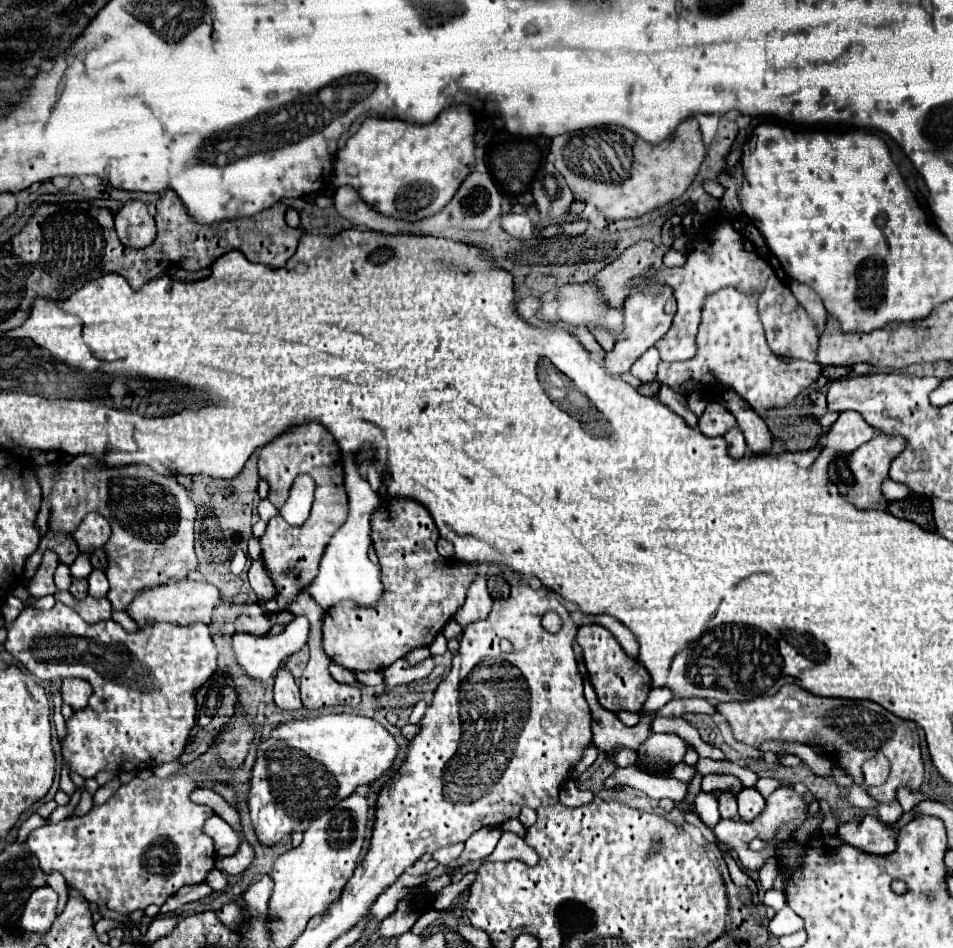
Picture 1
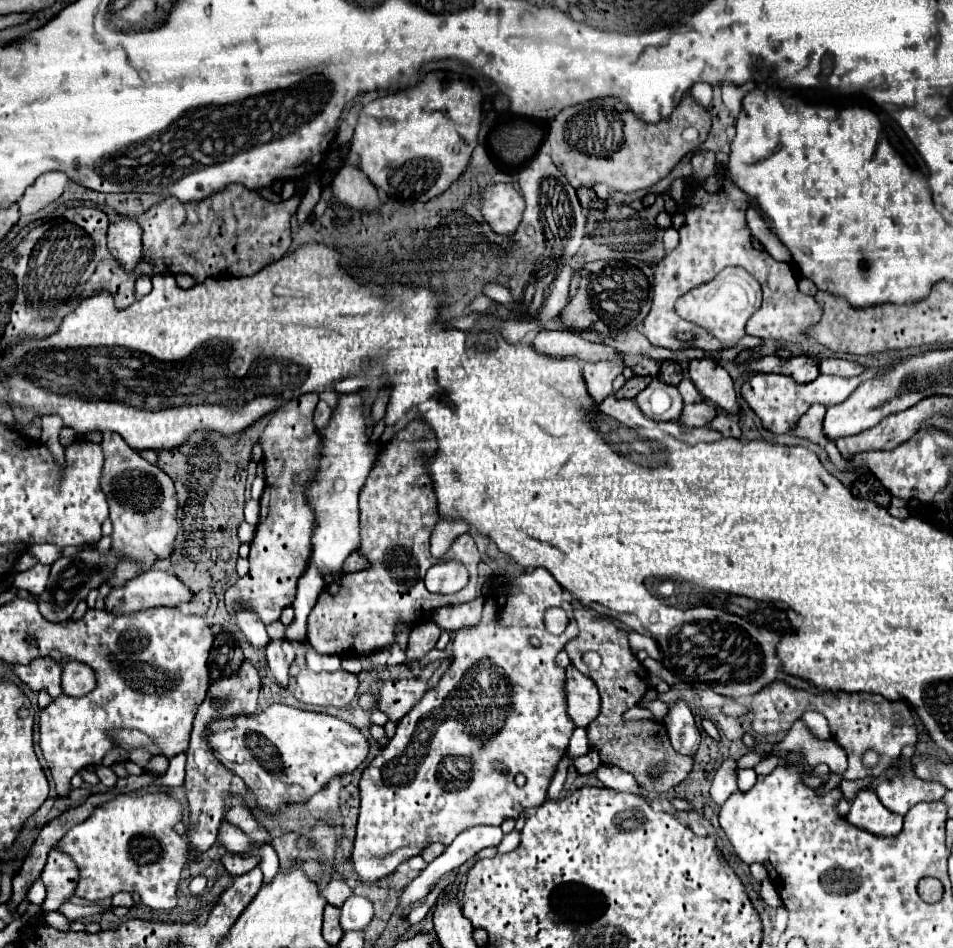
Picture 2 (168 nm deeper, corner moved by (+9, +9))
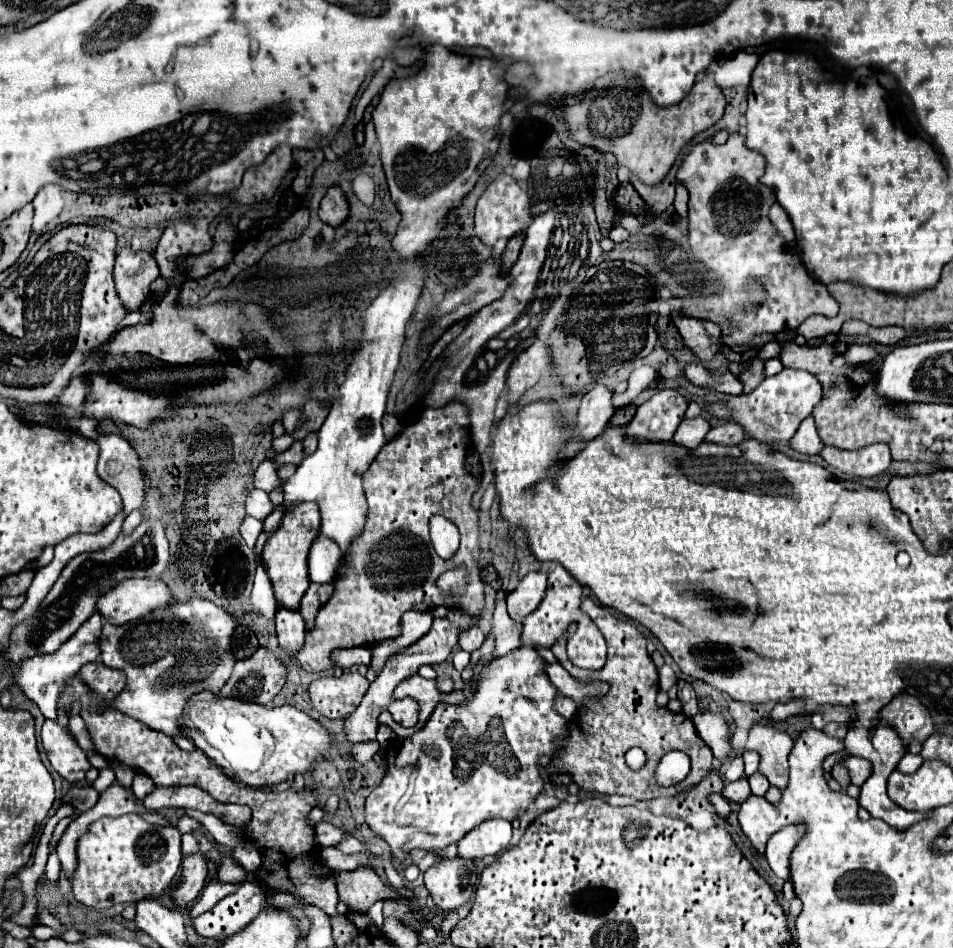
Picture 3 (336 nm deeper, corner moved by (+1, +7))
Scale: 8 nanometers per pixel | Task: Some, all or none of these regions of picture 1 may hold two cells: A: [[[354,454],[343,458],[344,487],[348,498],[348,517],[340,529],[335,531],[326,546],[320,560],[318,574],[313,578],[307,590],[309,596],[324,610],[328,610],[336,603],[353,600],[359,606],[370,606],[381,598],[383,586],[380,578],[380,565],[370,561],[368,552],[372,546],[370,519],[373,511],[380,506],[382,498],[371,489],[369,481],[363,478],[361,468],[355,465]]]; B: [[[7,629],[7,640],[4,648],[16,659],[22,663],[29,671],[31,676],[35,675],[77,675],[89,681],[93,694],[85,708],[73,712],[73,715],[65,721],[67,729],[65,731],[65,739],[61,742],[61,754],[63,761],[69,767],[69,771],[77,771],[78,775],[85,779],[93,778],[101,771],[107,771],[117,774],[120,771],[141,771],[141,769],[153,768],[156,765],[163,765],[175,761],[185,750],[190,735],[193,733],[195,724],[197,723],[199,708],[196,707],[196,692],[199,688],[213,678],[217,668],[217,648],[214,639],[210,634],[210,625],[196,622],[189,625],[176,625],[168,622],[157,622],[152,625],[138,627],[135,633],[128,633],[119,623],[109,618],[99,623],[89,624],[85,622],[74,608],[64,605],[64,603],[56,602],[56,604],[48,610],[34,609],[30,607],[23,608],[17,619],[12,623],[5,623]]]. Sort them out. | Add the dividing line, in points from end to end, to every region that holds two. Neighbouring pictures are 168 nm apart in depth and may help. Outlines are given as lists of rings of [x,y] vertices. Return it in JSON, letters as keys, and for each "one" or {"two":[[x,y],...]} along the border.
{"A":"one","B":"one"}

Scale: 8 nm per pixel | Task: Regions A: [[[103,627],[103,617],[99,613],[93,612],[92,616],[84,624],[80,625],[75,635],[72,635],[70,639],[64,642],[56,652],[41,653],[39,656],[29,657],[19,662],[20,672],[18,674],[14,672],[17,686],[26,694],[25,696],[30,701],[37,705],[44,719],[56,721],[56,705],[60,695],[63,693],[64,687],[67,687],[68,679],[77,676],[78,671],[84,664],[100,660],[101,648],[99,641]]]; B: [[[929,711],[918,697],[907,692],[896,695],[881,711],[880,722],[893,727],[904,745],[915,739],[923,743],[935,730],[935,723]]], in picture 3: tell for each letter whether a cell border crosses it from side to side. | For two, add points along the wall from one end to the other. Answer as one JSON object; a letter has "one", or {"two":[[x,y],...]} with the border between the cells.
{"A":"one","B":"one"}

